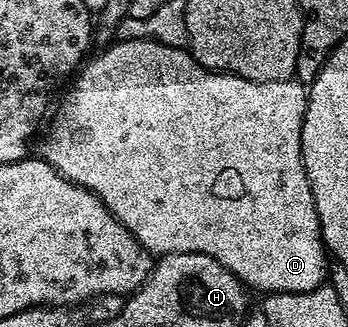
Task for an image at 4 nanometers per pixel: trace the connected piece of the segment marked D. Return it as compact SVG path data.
M143 38L119 40L113 40L104 47L109 49L102 50L97 57L89 56L75 74L76 86L65 95L64 109L56 113L56 122L44 145L43 160L54 166L56 172L61 173L66 180L75 181L102 199L105 207L134 235L134 239L138 239L140 246L153 255L210 255L244 282L249 290L261 289L264 295L310 292L323 286L330 273L329 258L326 256L324 239L320 236L320 220L314 195L310 191L310 179L306 179L302 163L302 123L308 106L308 89L295 79L258 83L233 73L217 73L214 69L202 67L202 63L195 61L187 48L170 47Z

